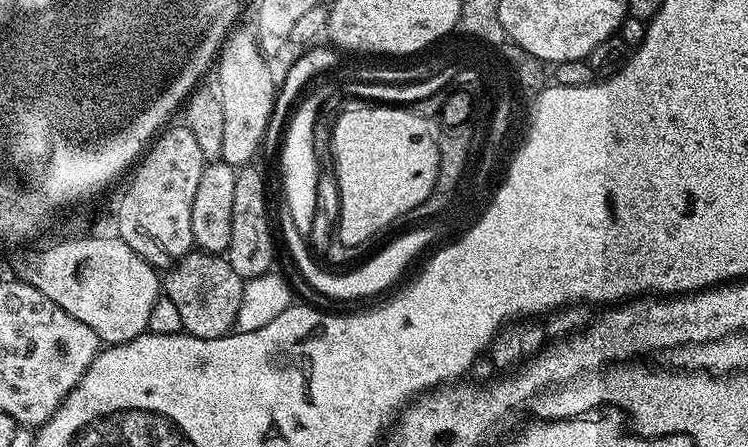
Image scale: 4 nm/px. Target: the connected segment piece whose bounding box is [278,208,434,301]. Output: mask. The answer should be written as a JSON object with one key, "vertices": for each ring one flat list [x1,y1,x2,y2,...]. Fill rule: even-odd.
{"vertices":[[284,208,279,211,280,214,280,228,278,224,278,230,282,232,286,248,299,272,299,274,304,278,305,282,316,292,324,294,328,298,334,298,336,300,366,300,368,296,372,293,373,289,380,288,380,285,385,285,386,282,393,281,397,277,397,271,402,270,406,265,409,264,410,260,416,256,417,253,425,251,431,244,434,236,430,229,420,228,416,232,406,232,399,236,398,239,392,241,390,244,386,245,382,250,378,251,372,258,368,259,364,264,360,265,357,269,354,268,344,274,334,274,328,272,326,269,322,268,314,259,315,255,307,242,307,239,298,232,295,227,292,216]]}

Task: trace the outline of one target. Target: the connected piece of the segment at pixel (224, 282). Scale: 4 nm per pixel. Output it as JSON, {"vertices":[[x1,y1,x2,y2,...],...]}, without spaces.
{"vertices":[[193,250,163,273,162,292,178,309,183,331,205,340,227,336,235,329,244,281,223,255]]}

